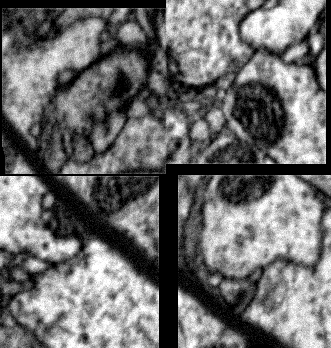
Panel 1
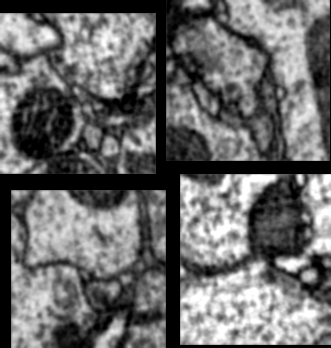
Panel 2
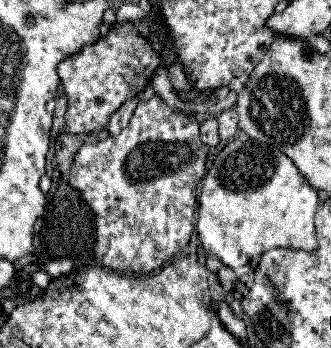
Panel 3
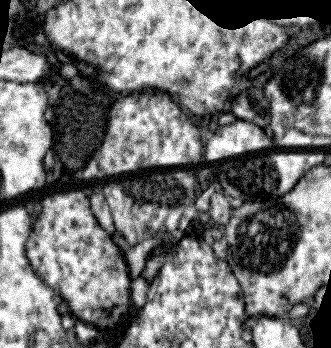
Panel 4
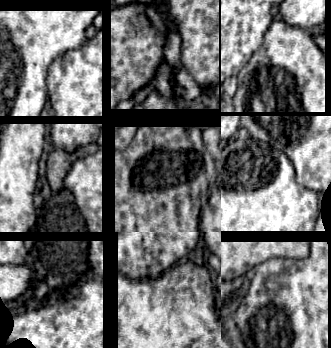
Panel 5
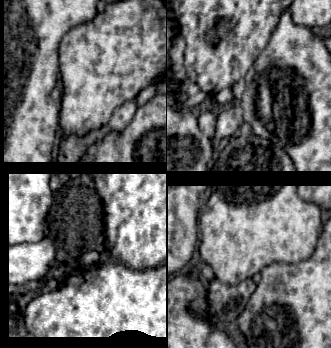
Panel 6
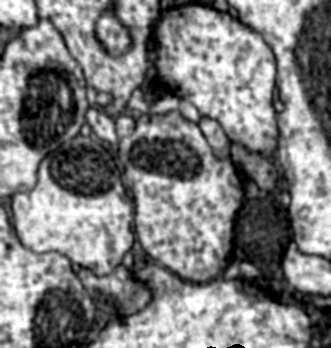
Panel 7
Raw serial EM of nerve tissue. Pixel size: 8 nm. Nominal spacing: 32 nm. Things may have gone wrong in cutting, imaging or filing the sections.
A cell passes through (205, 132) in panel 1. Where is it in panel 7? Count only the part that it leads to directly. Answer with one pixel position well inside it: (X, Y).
(125, 125)

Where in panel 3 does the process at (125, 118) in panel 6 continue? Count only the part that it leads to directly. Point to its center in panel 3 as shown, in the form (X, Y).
(121, 118)

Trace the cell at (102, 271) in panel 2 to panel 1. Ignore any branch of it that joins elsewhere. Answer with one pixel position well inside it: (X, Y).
(257, 209)

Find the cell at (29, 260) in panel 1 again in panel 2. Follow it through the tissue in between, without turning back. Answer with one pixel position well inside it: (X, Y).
(310, 277)

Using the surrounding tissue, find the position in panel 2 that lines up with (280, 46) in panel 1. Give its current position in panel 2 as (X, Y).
(25, 57)

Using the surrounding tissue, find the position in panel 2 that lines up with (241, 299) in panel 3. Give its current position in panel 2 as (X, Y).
(100, 314)

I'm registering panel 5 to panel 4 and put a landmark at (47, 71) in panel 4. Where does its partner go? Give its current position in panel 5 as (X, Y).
(16, 283)

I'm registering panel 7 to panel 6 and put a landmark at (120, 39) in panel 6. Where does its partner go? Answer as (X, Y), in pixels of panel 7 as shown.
(214, 51)

